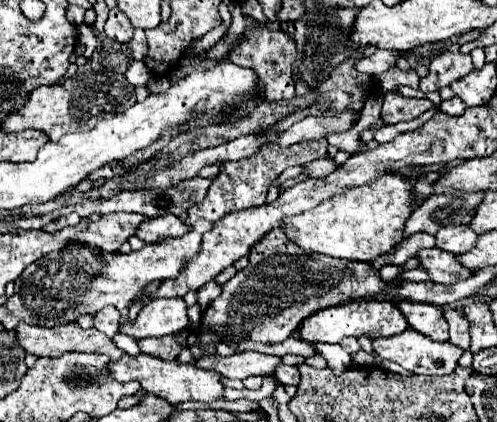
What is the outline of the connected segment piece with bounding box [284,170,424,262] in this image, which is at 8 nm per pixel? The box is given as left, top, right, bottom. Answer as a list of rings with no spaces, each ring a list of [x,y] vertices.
[[[382,172],[380,176],[370,180],[370,184],[348,188],[346,192],[328,198],[326,202],[308,212],[296,214],[294,218],[286,218],[284,232],[304,250],[334,258],[372,262],[380,254],[388,252],[394,244],[404,240],[406,220],[414,212],[416,182],[422,176],[422,172]]]

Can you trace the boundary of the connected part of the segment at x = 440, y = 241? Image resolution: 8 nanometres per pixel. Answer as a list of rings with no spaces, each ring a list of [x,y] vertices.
[[[444,226],[436,234],[436,246],[452,254],[464,254],[466,250],[474,248],[476,240],[478,234],[474,234],[470,226]]]

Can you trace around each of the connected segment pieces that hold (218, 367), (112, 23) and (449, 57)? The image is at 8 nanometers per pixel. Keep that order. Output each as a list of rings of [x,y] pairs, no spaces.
[[[236,352],[232,356],[202,356],[196,360],[200,368],[220,372],[224,378],[244,380],[248,376],[272,376],[276,366],[282,364],[280,356],[268,356],[262,352]]]
[[[112,8],[112,10],[110,10],[110,16],[108,16],[108,20],[106,20],[104,32],[106,32],[106,36],[112,38],[112,40],[130,42],[130,40],[132,40],[132,34],[134,34],[134,28],[130,26],[130,20],[126,18],[126,14],[122,14],[122,10]]]
[[[444,52],[432,60],[428,66],[428,76],[420,78],[420,90],[422,92],[434,92],[442,86],[448,86],[450,82],[470,74],[474,70],[472,56],[462,52]]]

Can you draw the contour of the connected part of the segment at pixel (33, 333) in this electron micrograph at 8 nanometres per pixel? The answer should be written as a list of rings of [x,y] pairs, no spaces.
[[[20,322],[16,326],[18,342],[28,354],[56,358],[64,352],[100,352],[106,354],[110,360],[118,360],[124,356],[112,338],[106,338],[100,330],[88,328],[84,330],[78,322],[54,326],[54,328],[38,328]]]

